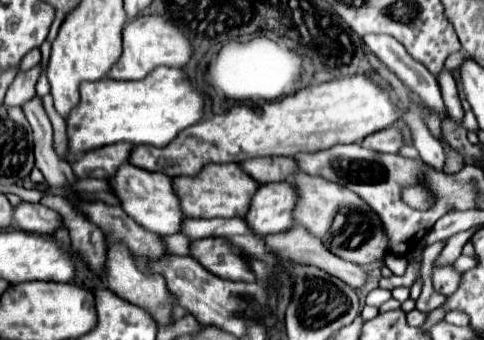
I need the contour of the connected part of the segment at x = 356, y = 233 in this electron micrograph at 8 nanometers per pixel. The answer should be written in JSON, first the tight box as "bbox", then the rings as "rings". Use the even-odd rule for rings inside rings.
{"bbox":[295,171,389,265],"rings":[[[299,171],[299,177],[295,177],[295,185],[299,187],[299,209],[295,209],[295,221],[311,235],[319,237],[323,245],[331,249],[331,253],[361,265],[379,263],[385,259],[389,253],[389,235],[385,233],[379,215],[359,195],[339,183],[317,175],[307,175],[303,171]]]}

